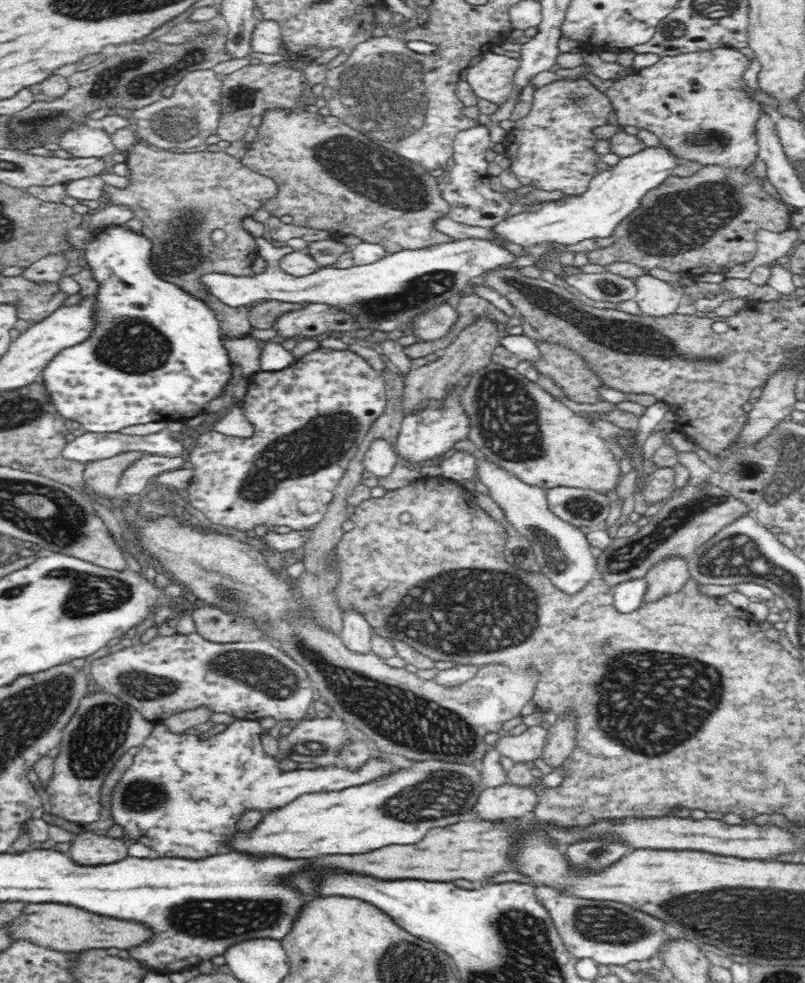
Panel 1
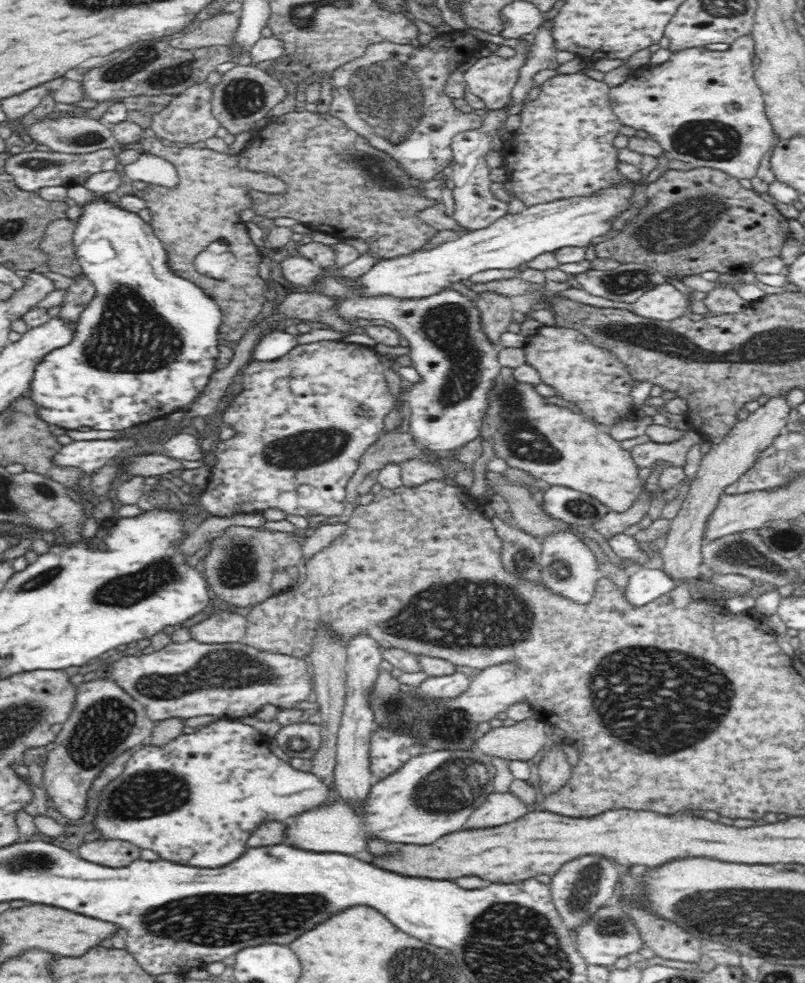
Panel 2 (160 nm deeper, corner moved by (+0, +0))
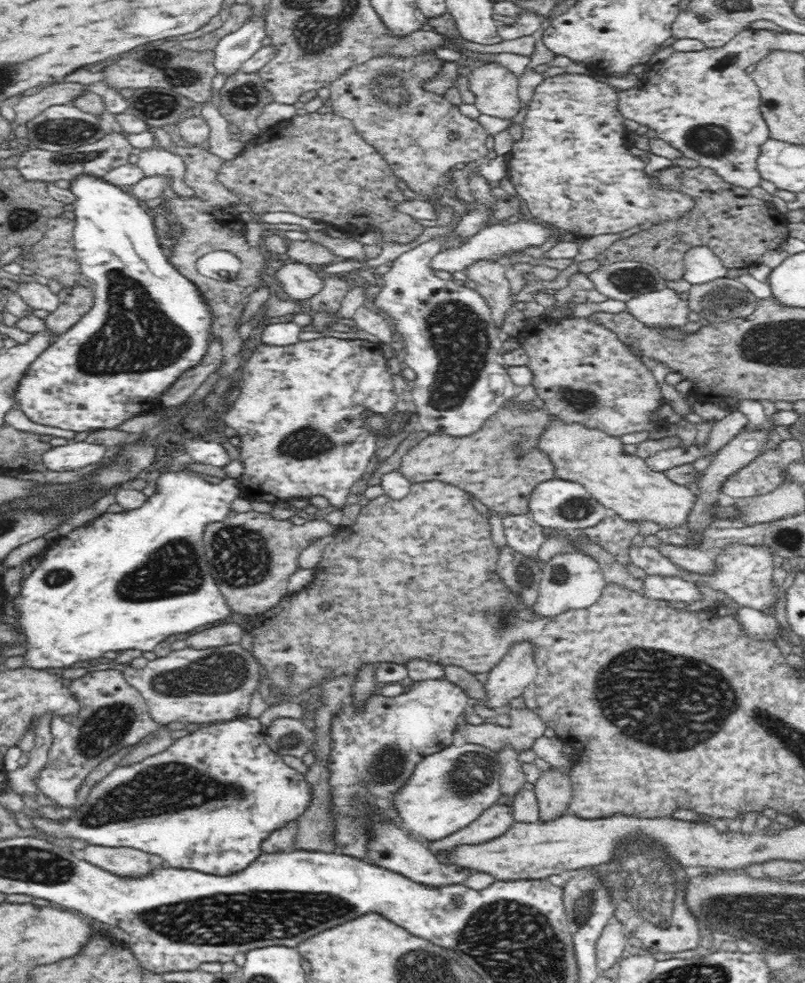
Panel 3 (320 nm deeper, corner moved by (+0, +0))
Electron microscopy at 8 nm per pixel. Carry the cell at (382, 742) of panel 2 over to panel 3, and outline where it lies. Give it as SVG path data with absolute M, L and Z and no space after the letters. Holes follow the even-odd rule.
M448 679L414 681L404 692L397 696L386 697L372 695L364 702L355 704L345 701L342 708L332 714L330 718L330 756L326 762L328 769L328 783L330 783L330 813L334 812L332 821L336 826L333 840L338 846L336 853L342 856L350 856L357 860L368 857L368 848L372 842L372 834L366 830L372 830L374 819L380 819L383 824L402 824L399 810L395 808L393 798L396 792L406 786L410 778L410 768L418 764L430 753L448 748L454 740L453 732L459 716L469 703L469 694L460 686Z

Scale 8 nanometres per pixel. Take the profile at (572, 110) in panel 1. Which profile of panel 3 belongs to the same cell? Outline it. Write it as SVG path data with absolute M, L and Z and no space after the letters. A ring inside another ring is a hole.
M563 73L560 75L546 78L539 84L532 95L531 101L527 104L526 116L523 122L523 135L522 138L514 143L511 153L507 156L507 178L514 185L517 196L524 200L528 212L532 215L540 217L544 221L550 221L558 227L564 229L574 229L575 236L580 236L584 240L590 237L603 234L620 234L630 228L640 227L646 223L666 224L670 220L681 219L682 216L687 215L693 211L694 199L685 192L675 190L675 188L663 188L659 184L658 177L655 173L646 173L645 166L648 160L634 156L631 150L626 147L626 137L624 137L625 126L622 124L624 120L623 114L618 108L618 93L614 90L613 86L608 83L600 82L590 75L584 74L568 74Z

